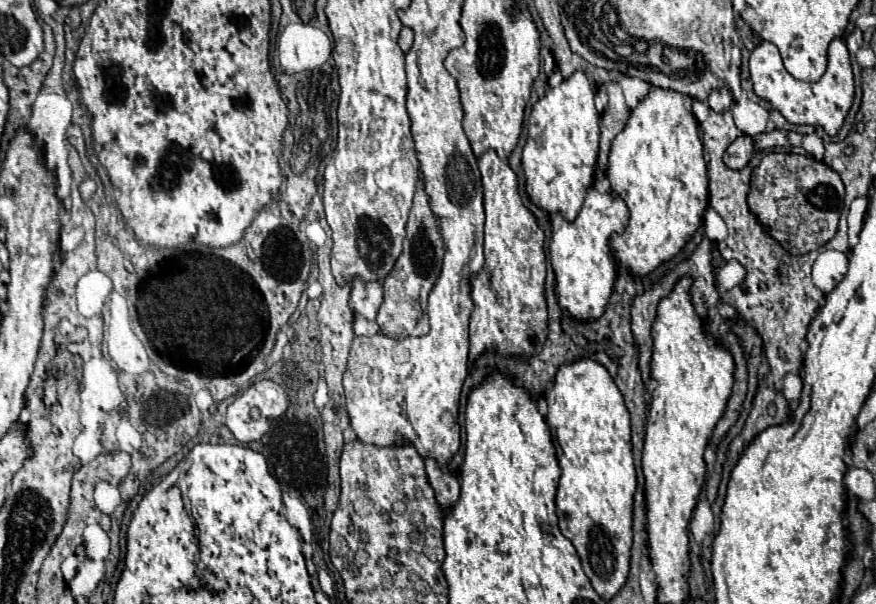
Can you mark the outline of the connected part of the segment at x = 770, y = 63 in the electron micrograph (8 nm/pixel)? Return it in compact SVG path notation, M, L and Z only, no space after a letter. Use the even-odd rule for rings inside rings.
M834 39L828 47L828 65L826 73L816 81L798 81L794 79L782 65L780 53L776 45L770 41L762 41L750 53L750 77L754 83L754 93L768 101L774 109L782 113L782 117L794 125L812 125L822 127L828 135L836 135L852 107L854 101L854 75L850 67L850 55L844 39Z

